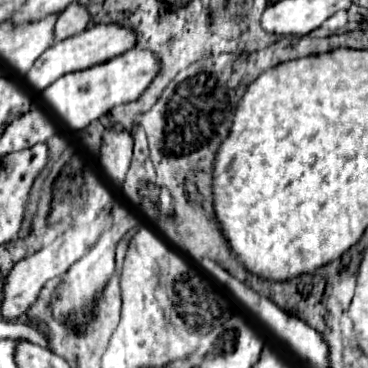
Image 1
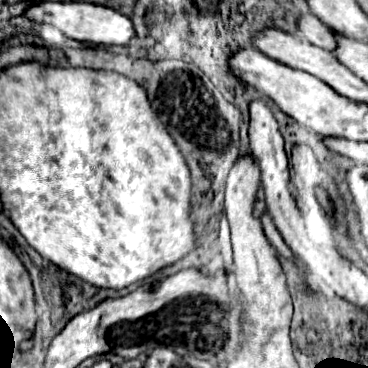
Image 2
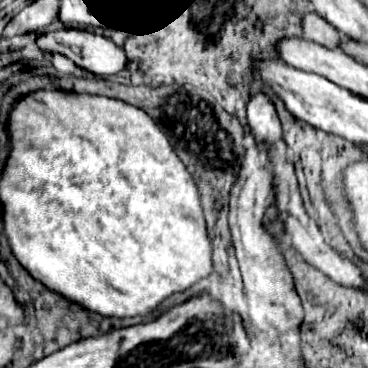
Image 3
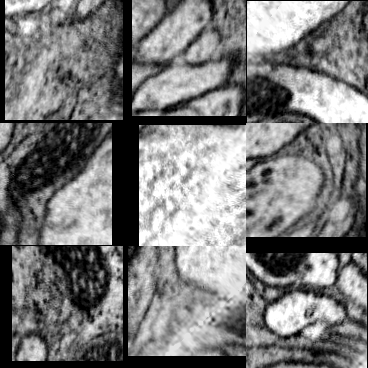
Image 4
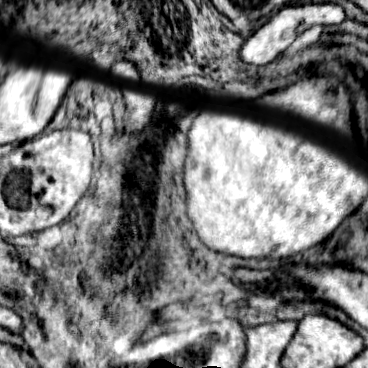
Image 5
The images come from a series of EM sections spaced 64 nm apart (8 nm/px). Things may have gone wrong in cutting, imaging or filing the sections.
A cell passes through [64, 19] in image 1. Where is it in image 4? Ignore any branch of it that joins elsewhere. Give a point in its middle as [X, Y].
[207, 46]

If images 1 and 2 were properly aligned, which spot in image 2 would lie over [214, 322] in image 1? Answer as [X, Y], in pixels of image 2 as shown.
[193, 353]

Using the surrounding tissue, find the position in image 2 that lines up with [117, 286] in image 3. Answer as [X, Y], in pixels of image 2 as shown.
[111, 268]

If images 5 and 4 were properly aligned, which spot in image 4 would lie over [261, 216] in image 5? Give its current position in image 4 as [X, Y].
[229, 269]

